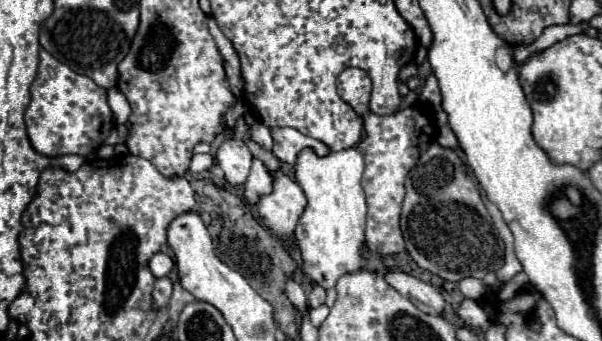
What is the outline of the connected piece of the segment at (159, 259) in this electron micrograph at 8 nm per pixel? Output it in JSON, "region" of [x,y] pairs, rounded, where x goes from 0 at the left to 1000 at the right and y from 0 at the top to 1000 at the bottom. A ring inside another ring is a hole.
{"region":[[[257,742],[254,760],[248,765],[248,789],[251,789],[251,801],[254,801],[257,812],[277,812],[277,806],[284,801],[287,777],[291,777],[291,771],[287,771],[284,754],[274,748],[274,742]]]}

